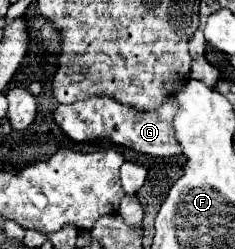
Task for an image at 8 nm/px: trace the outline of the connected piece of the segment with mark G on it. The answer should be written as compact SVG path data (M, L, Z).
M89 97L83 101L75 101L71 105L59 105L53 113L53 119L61 127L61 131L73 141L109 139L117 145L125 145L143 155L171 157L181 153L179 141L175 141L175 129L171 129L175 109L179 109L179 105L175 105L175 99L163 103L155 111L137 111L109 97Z

